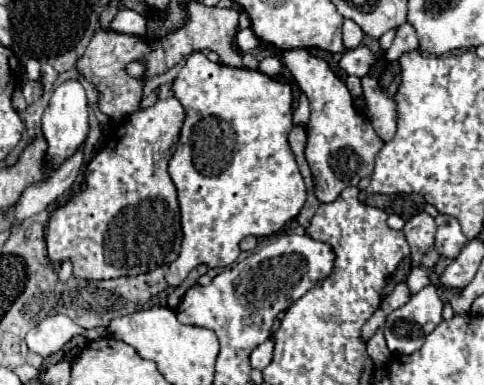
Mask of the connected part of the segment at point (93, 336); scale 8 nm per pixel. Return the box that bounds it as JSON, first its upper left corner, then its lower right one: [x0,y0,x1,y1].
[26,315,107,357]

